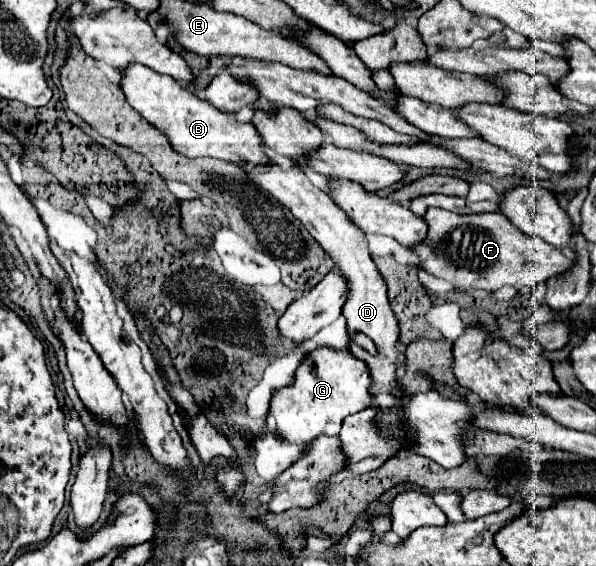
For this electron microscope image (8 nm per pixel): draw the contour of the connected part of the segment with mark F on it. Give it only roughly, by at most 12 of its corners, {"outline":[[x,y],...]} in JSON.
{"outline":[[429,209],[423,269],[467,293],[575,265],[503,213]]}

